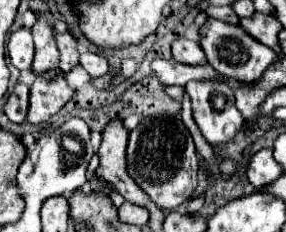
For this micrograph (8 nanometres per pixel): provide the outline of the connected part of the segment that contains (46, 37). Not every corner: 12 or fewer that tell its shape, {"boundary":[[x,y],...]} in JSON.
{"boundary":[[38,17],[34,35],[34,73],[58,67],[54,29]]}

